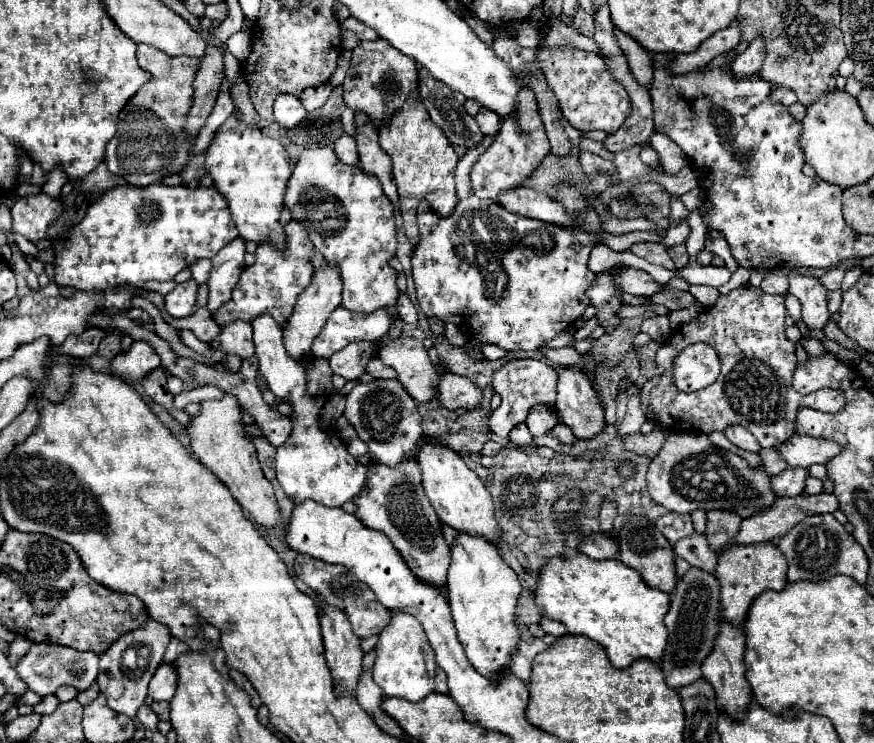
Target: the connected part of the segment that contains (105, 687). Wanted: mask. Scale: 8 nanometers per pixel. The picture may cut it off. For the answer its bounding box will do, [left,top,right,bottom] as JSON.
[97,620,171,718]

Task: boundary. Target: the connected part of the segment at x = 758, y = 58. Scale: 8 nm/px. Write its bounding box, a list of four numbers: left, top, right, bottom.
[731,36,765,76]

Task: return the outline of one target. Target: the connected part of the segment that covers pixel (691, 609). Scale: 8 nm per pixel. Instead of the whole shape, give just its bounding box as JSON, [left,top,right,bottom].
[659,568,721,690]

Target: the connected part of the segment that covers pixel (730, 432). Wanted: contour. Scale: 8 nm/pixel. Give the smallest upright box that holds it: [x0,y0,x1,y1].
[723,426,759,452]

